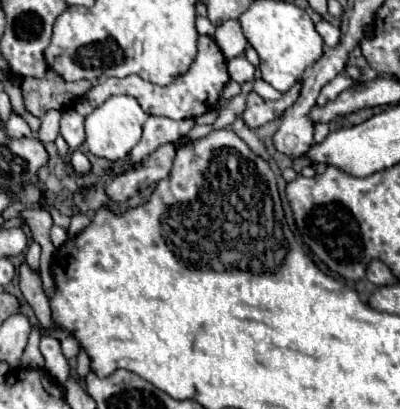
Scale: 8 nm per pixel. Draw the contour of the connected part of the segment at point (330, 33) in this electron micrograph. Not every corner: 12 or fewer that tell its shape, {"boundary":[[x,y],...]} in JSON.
{"boundary":[[320,20],[316,24],[318,34],[326,46],[340,42],[340,30],[330,22]]}

